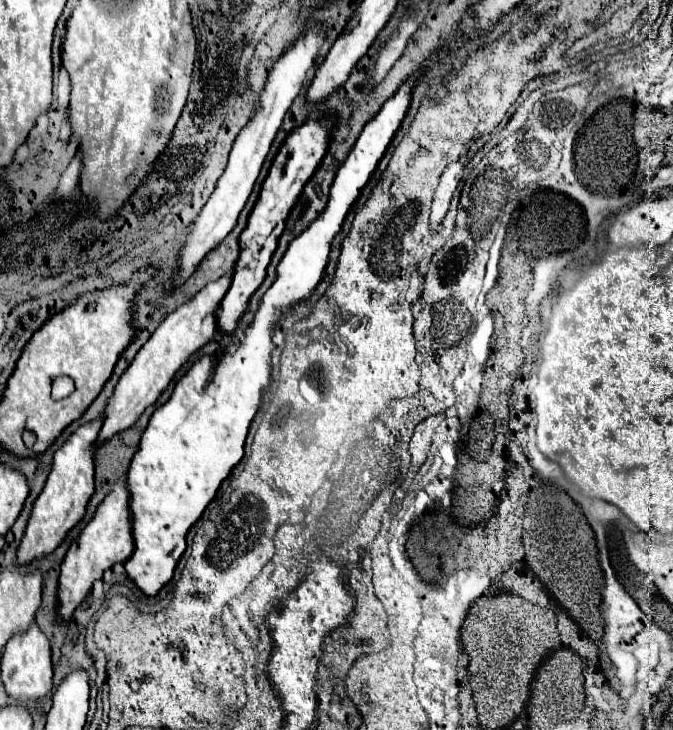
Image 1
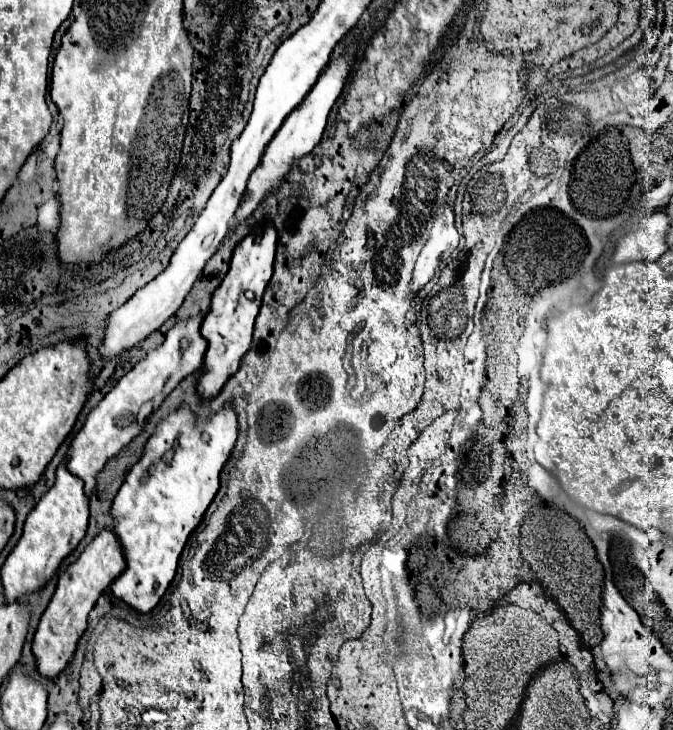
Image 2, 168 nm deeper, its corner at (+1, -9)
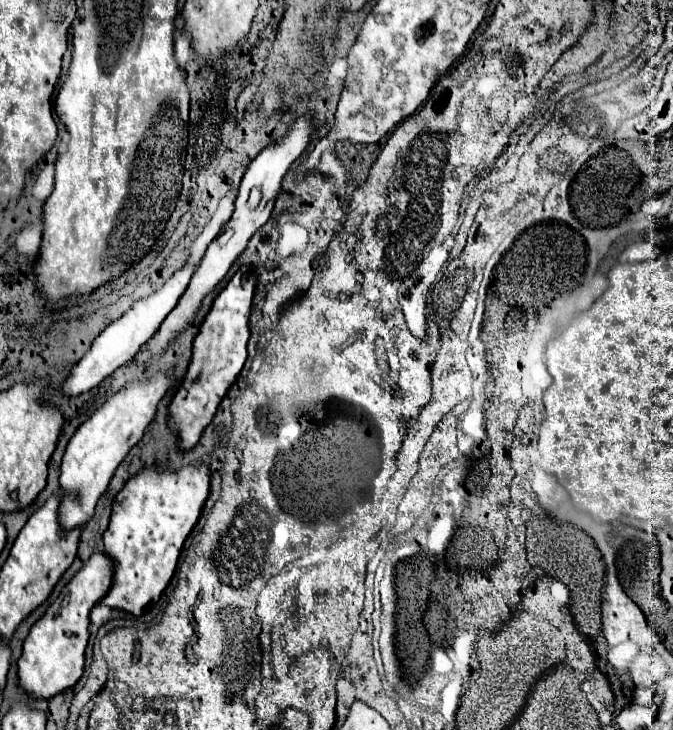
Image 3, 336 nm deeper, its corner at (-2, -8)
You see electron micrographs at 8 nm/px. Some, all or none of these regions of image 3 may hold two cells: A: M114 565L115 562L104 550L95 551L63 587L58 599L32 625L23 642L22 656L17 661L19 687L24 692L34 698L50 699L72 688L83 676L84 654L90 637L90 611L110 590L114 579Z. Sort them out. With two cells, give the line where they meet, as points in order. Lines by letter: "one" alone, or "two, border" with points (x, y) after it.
A: one

